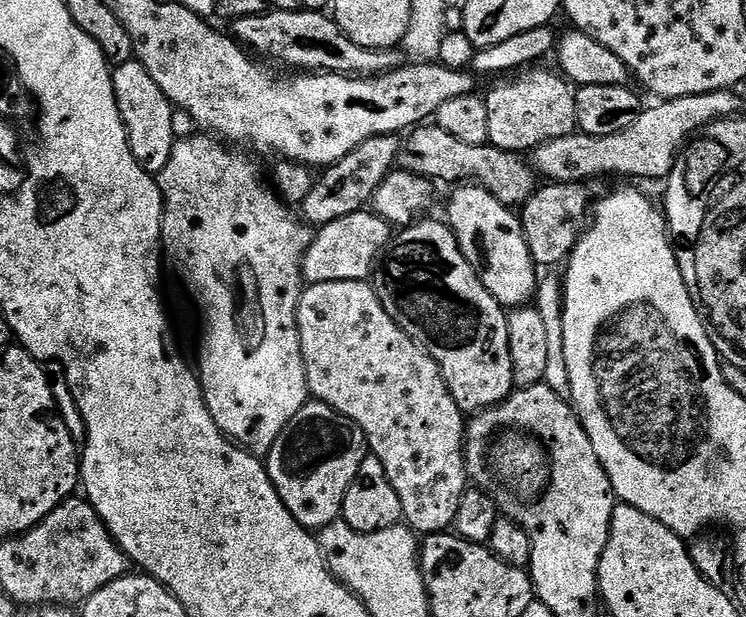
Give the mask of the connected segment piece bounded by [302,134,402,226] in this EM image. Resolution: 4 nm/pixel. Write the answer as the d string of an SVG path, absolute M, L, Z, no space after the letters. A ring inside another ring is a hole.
M399 135L375 136L362 146L350 150L346 158L336 164L329 164L319 173L313 189L302 205L302 216L309 225L319 226L338 222L338 218L346 218L346 214L365 211L371 205L372 196L382 186L385 178L397 167L400 159L402 140Z

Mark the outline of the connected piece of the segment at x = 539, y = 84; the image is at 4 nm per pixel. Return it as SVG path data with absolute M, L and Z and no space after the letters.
M532 66L511 78L504 78L493 83L496 85L486 92L486 111L489 112L487 120L490 122L488 143L507 152L531 154L538 146L542 146L546 142L554 142L554 138L566 138L577 131L577 89L563 75L553 72L547 72L544 66Z

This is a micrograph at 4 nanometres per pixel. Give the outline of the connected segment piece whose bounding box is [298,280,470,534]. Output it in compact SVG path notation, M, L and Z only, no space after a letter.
M347 280L346 282L322 282L310 284L305 287L300 296L298 306L298 332L301 335L302 358L305 362L306 382L309 393L315 399L321 400L326 406L338 410L346 418L350 418L362 430L364 442L368 446L369 453L386 466L386 478L390 478L390 486L394 486L394 494L398 494L398 502L402 502L402 520L407 527L417 534L431 534L433 532L447 532L455 525L458 506L462 506L462 498L470 487L468 468L464 465L464 433L466 431L466 414L454 402L450 390L440 373L438 362L430 358L430 354L424 348L409 338L386 314L382 302L378 302L378 294L372 289L368 280Z

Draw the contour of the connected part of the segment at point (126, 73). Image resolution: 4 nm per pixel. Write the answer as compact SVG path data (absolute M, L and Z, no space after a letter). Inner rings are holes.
M135 58L113 67L112 81L114 98L126 126L134 162L138 162L142 170L157 174L163 170L166 162L170 162L172 148L178 143L171 118L174 105L166 98L166 94L162 94L162 90L158 90L158 82L150 78L150 70L146 70L146 66L142 66Z

